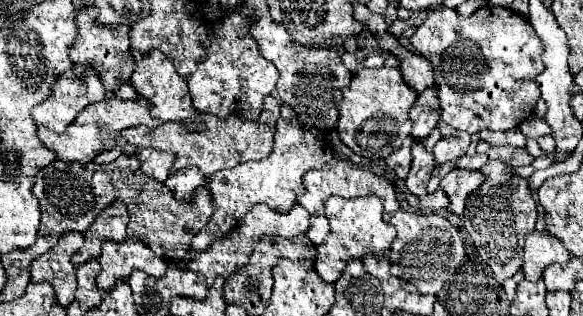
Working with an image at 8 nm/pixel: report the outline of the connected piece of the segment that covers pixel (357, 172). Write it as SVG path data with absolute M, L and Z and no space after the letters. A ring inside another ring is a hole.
M332 159L328 161L322 169L312 169L304 175L304 187L306 187L306 193L298 197L298 203L302 205L310 214L310 227L308 227L308 233L306 237L318 245L322 243L328 233L330 233L330 227L328 227L328 219L324 217L324 201L326 197L330 195L340 195L344 199L352 199L352 197L364 197L364 195L370 195L370 193L376 193L384 199L384 211L386 213L392 213L392 211L398 211L400 205L398 205L398 197L396 197L396 189L394 185L384 177L384 175L376 175L372 171L366 171L358 165L354 165L352 161L344 161L344 159Z

